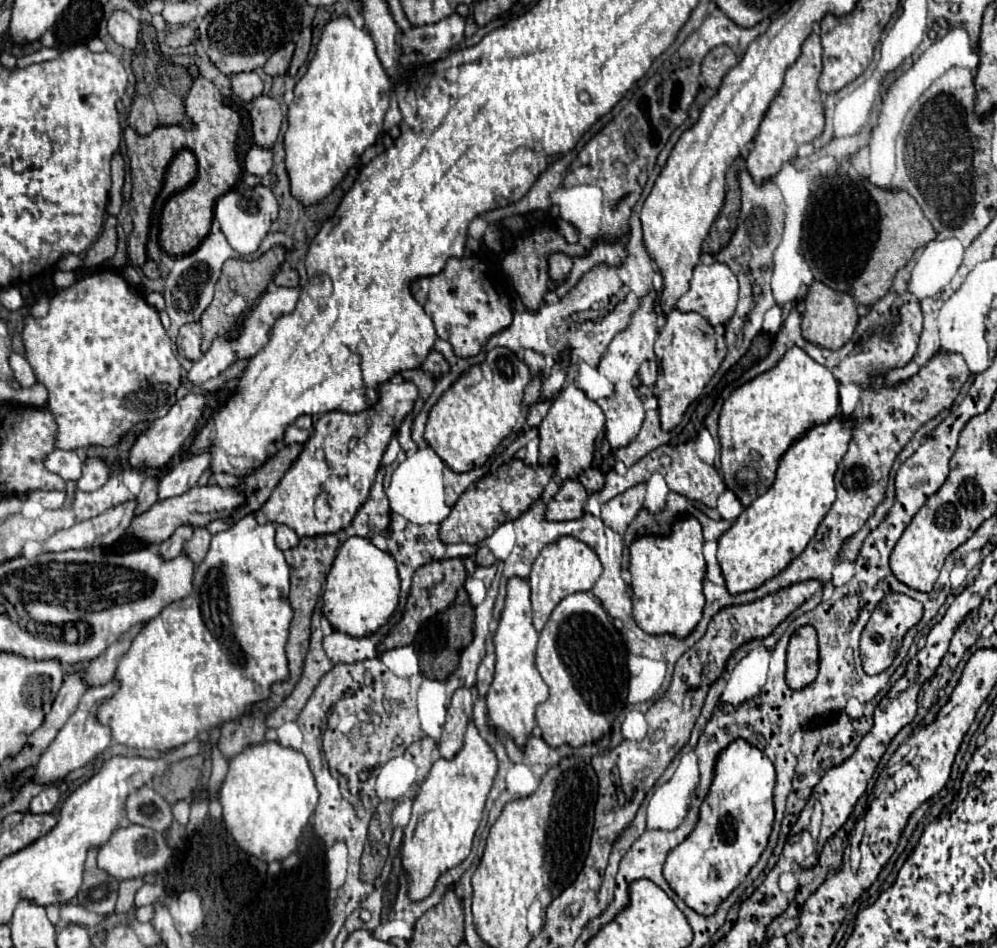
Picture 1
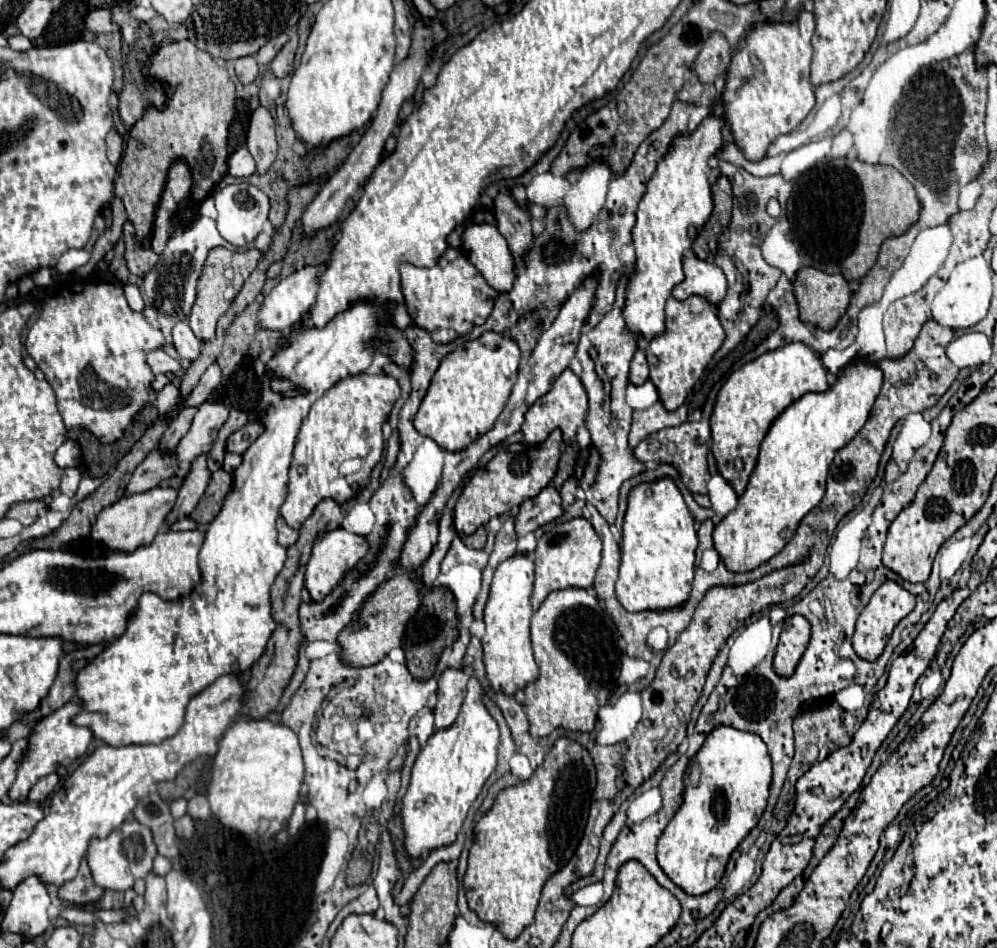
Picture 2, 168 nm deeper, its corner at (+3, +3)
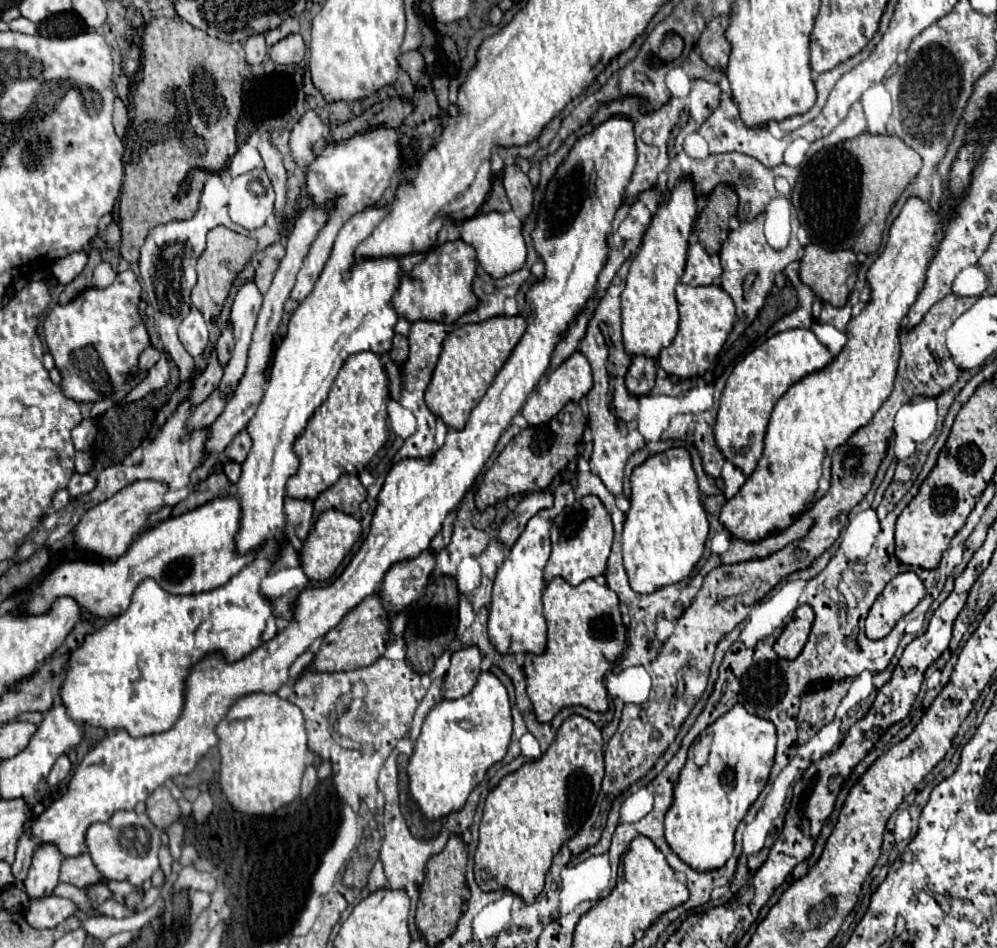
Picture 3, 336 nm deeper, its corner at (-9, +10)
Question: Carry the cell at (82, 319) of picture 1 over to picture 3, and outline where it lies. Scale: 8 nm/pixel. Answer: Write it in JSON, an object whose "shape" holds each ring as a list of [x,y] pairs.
{"shape":[[[126,269],[126,271],[122,271],[122,273],[118,273],[116,275],[116,281],[112,283],[112,285],[108,285],[108,287],[104,287],[104,289],[94,289],[94,287],[90,287],[90,289],[84,289],[82,293],[78,293],[70,303],[66,303],[66,305],[56,305],[54,309],[50,309],[50,313],[46,315],[46,319],[44,319],[44,339],[46,339],[46,345],[48,345],[48,351],[52,353],[52,357],[54,357],[54,363],[56,363],[56,369],[60,371],[60,375],[62,375],[62,391],[64,391],[64,395],[66,397],[70,397],[70,399],[74,399],[76,403],[96,403],[96,401],[112,401],[112,403],[120,403],[120,401],[124,401],[124,397],[136,387],[136,385],[140,385],[144,379],[146,379],[146,371],[144,369],[140,369],[140,365],[138,365],[138,359],[140,359],[140,355],[142,355],[142,351],[146,349],[146,347],[150,347],[150,333],[148,333],[148,323],[144,321],[144,317],[140,315],[140,309],[138,309],[138,303],[140,303],[140,295],[142,295],[142,287],[140,287],[140,283],[138,283],[138,279],[136,279],[136,275],[134,275],[134,271],[132,269]]]}

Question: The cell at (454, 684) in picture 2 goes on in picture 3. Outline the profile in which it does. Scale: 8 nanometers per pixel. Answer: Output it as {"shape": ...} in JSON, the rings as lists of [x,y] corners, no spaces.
{"shape":[[[462,647],[452,653],[450,669],[444,677],[444,697],[460,699],[472,691],[480,675],[482,655],[476,647]]]}

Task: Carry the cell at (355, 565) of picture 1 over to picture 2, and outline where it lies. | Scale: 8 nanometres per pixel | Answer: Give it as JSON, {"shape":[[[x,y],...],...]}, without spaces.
{"shape":[[[344,528],[320,532],[320,536],[316,538],[316,544],[312,548],[312,556],[306,562],[306,576],[304,576],[304,586],[310,592],[312,600],[320,602],[326,594],[330,594],[330,590],[342,580],[344,572],[350,570],[366,552],[368,552],[368,542],[364,540],[364,536],[346,532]]]}

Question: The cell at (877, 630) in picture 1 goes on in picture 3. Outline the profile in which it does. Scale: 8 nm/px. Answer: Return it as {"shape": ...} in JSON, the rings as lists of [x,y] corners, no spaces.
{"shape":[[[908,571],[896,575],[870,607],[870,613],[866,617],[866,637],[886,637],[892,627],[924,599],[924,595],[924,585],[916,573]]]}

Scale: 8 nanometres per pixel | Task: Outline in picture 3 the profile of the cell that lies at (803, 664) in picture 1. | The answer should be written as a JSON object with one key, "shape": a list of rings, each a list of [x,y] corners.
{"shape":[[[800,605],[792,617],[792,621],[786,625],[784,633],[776,639],[774,649],[778,657],[782,659],[796,659],[800,651],[804,649],[808,635],[814,625],[814,611],[810,605]]]}

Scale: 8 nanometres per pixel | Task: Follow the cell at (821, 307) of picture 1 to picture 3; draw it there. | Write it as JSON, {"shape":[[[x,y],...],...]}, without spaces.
{"shape":[[[808,245],[804,249],[804,257],[800,261],[800,281],[808,285],[822,303],[830,303],[834,307],[844,307],[850,299],[850,293],[856,283],[856,271],[858,271],[858,259],[852,251],[824,251],[818,245]]]}

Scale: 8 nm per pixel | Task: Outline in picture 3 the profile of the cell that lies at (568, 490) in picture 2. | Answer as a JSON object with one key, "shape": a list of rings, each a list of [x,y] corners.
{"shape":[[[562,483],[554,491],[554,507],[540,511],[532,521],[528,521],[524,533],[510,549],[508,557],[500,565],[490,605],[490,643],[500,655],[510,653],[536,653],[542,655],[546,649],[546,621],[542,615],[542,591],[544,591],[544,567],[550,559],[550,527],[554,517],[566,507],[566,495],[574,491],[572,483]]]}

